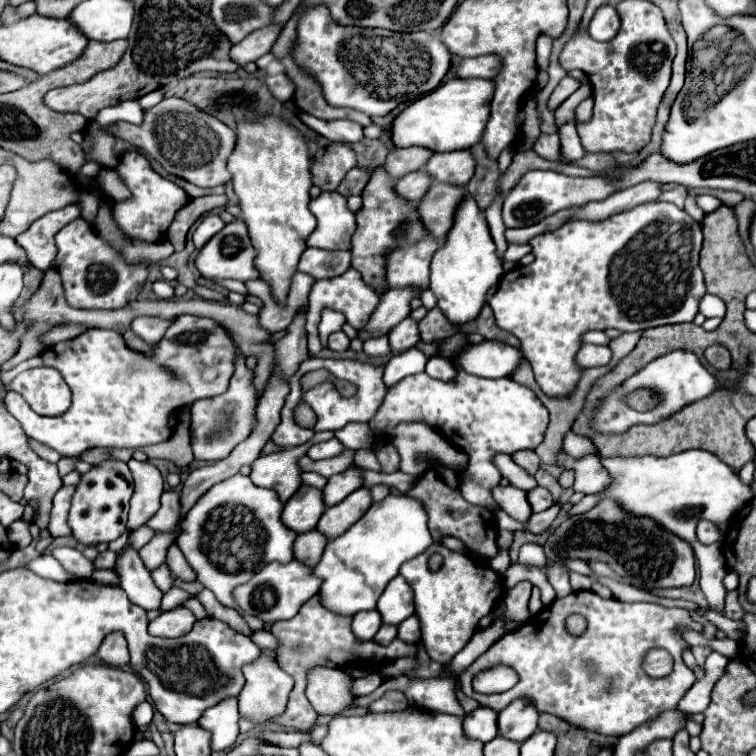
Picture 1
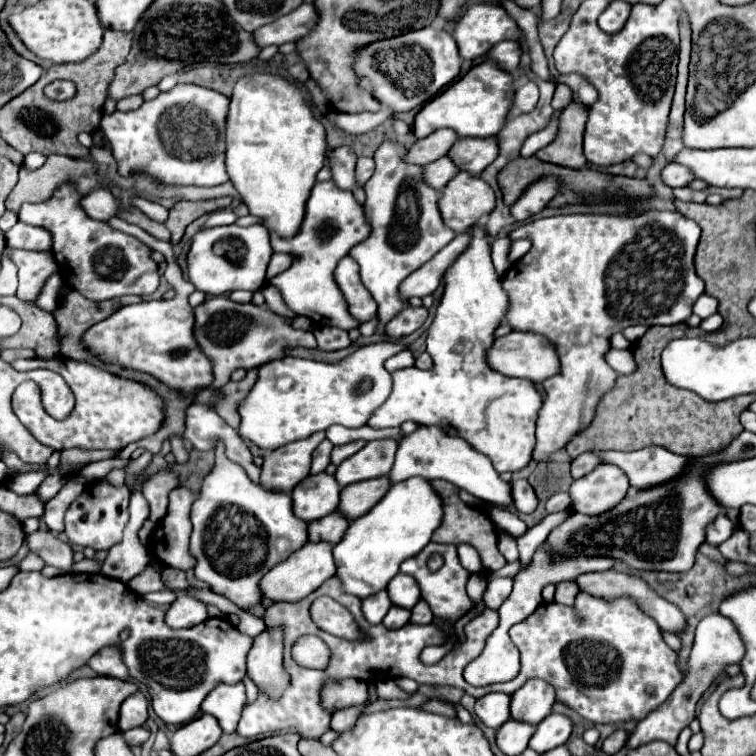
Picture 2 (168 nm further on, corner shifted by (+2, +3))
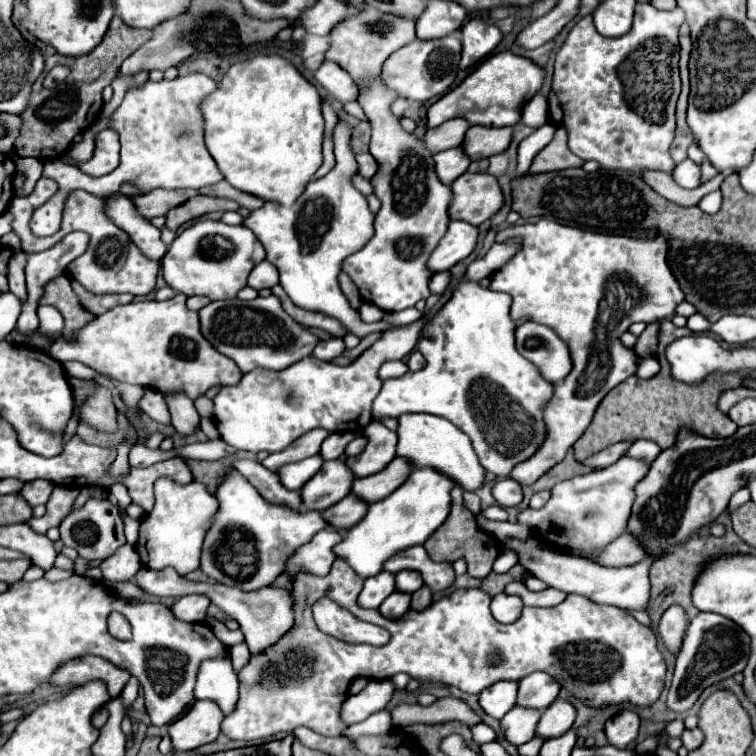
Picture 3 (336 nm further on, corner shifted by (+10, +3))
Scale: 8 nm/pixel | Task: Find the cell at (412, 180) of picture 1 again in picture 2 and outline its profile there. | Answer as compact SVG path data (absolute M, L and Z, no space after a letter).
M442 157L424 167L424 183L440 191L446 185L446 181L450 181L450 177L454 177L456 173L458 169L452 165L452 161L448 157Z

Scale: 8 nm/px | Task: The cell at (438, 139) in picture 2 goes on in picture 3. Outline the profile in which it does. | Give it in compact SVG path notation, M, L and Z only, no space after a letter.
M462 117L450 119L450 121L434 127L434 129L428 129L428 133L424 137L424 143L432 153L452 149L452 147L460 147L468 127L470 127L470 123Z

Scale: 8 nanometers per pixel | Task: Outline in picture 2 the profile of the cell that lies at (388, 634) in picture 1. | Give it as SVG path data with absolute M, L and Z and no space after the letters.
M390 609L382 621L382 625L386 629L400 629L402 625L406 625L410 619L410 611L408 609Z

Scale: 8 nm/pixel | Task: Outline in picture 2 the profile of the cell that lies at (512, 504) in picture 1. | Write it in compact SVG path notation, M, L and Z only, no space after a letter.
M420 425L412 435L404 435L392 471L388 473L390 483L400 483L410 477L424 477L424 479L446 479L460 489L466 489L474 497L498 505L498 507L512 507L512 485L502 481L496 469L492 467L490 459L476 453L466 441L460 437L450 437L438 427L424 427Z

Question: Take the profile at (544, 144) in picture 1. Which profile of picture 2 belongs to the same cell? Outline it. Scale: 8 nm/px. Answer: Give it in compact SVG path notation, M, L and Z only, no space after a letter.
M574 101L566 105L558 117L558 133L556 133L558 137L554 137L550 145L540 149L536 157L570 169L580 169L576 165L584 167L586 157L582 153L582 133L584 133L586 117L588 117L588 109L584 105Z

